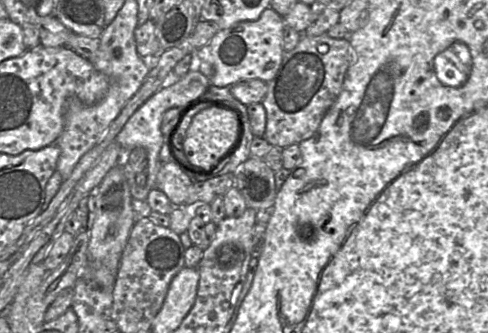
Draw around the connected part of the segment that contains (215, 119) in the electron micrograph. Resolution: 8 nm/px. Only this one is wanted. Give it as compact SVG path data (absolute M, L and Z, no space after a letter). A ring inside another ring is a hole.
M213 107L193 118L187 130L184 149L193 164L209 167L232 147L237 134L236 115L228 110Z

